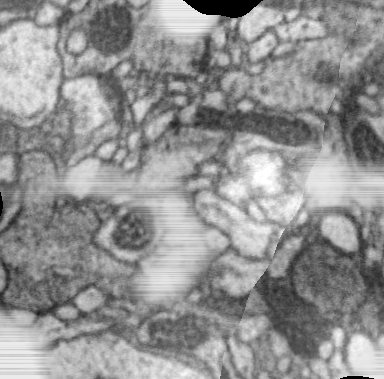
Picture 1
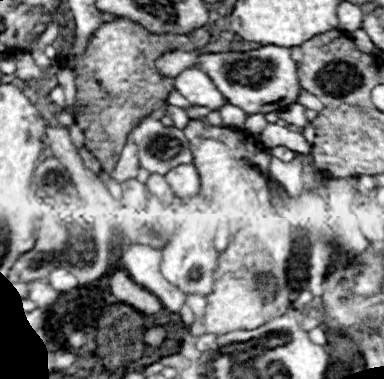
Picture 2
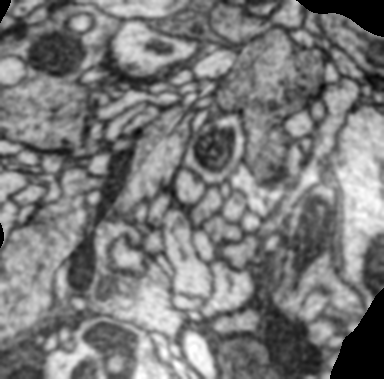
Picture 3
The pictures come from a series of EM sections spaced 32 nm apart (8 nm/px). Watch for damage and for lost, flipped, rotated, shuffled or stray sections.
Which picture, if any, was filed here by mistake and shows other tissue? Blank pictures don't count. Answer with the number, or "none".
none

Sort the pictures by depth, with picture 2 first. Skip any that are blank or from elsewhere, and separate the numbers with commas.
2, 3, 1

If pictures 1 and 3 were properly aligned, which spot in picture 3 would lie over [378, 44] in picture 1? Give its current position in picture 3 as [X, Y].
[6, 340]

